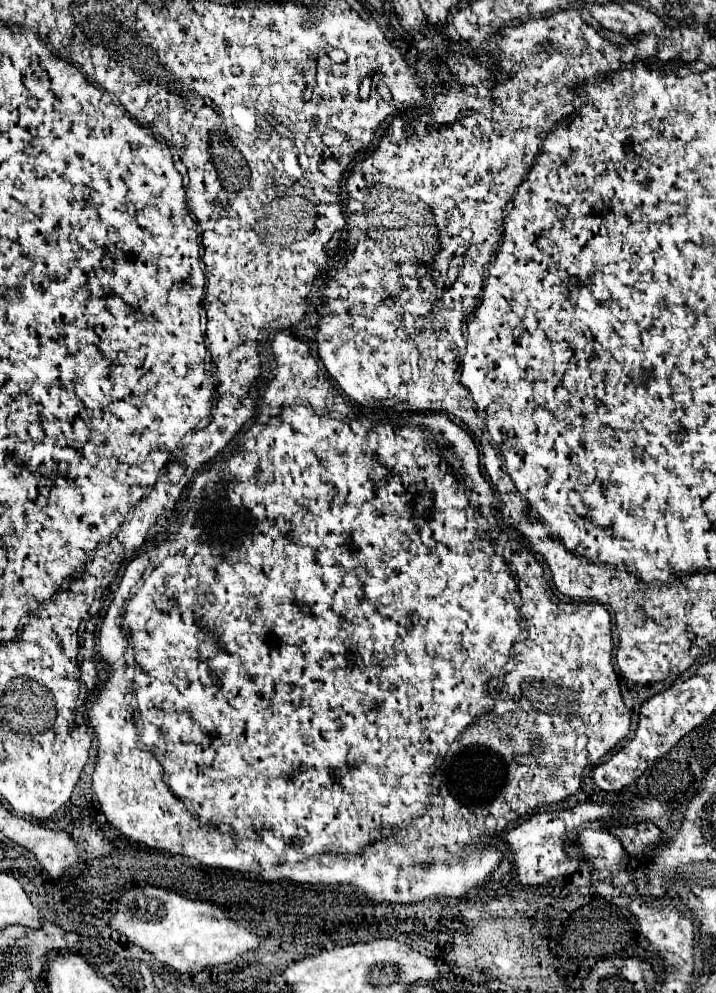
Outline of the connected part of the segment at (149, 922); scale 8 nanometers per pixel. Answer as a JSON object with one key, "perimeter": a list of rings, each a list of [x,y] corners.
{"perimeter":[[[136,886],[124,892],[118,898],[118,910],[110,920],[110,928],[120,932],[126,942],[154,954],[158,962],[188,974],[198,974],[206,966],[230,962],[244,950],[258,948],[262,942],[262,936],[244,930],[234,920],[226,918],[220,908],[200,900],[188,900],[156,886]]]}

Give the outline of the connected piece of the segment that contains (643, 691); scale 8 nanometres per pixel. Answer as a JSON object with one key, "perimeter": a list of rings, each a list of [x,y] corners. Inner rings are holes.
{"perimeter":[[[630,680],[620,682],[624,704],[632,712],[638,712],[638,708],[642,706],[644,700],[648,700],[650,696],[654,696],[654,694],[666,690],[666,688],[668,688],[668,680],[666,682],[650,682],[650,684],[636,684],[636,682],[630,682]]]}

